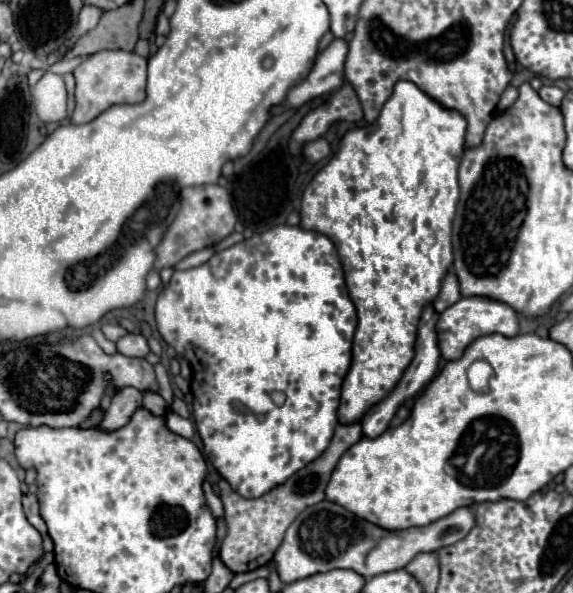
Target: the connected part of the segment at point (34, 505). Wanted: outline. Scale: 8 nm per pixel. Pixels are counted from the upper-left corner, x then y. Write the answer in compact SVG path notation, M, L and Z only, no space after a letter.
M26 493L26 495L22 497L22 505L24 505L24 513L26 513L28 521L30 521L42 535L46 535L46 523L44 523L44 519L40 517L40 501L38 501L38 497L32 495L32 493Z

